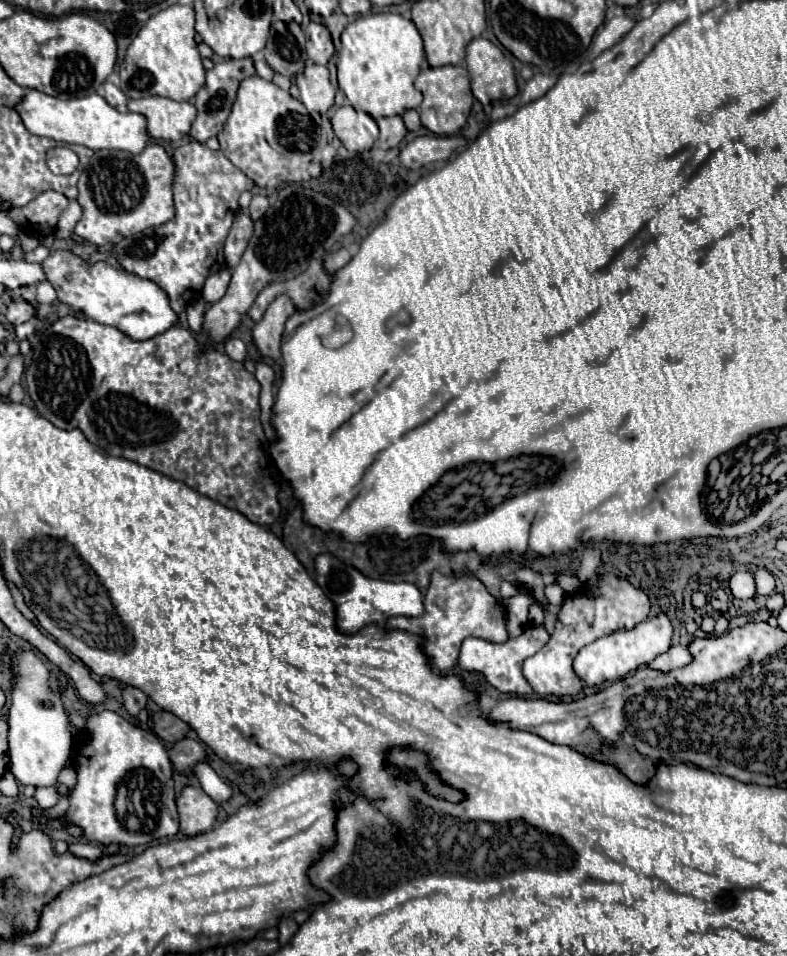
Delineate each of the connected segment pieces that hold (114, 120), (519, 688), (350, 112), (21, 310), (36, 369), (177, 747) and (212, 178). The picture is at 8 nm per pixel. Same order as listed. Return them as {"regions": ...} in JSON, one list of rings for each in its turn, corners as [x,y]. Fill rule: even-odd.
{"regions":[[[[27,89],[25,97],[21,99],[21,103],[17,103],[15,111],[21,115],[31,135],[47,137],[69,145],[85,145],[93,151],[121,149],[127,153],[141,153],[149,141],[145,129],[145,117],[137,113],[119,113],[97,93],[79,99],[57,99],[37,89]]],[[[527,623],[523,633],[519,637],[511,637],[505,643],[489,643],[485,639],[477,639],[477,637],[467,637],[461,645],[461,653],[459,653],[459,665],[467,671],[479,671],[485,675],[485,679],[497,687],[503,693],[517,693],[517,695],[531,695],[533,689],[527,683],[527,679],[521,673],[521,665],[527,657],[535,655],[545,643],[549,641],[549,633],[545,629],[545,625],[535,625],[535,623]]],[[[343,105],[335,111],[335,115],[331,117],[331,124],[335,135],[341,139],[341,143],[345,145],[347,151],[353,153],[361,153],[365,149],[371,149],[375,145],[375,139],[371,137],[371,133],[359,123],[357,113],[351,105]]],[[[11,299],[11,303],[7,305],[7,311],[5,311],[5,317],[9,323],[21,325],[35,317],[35,307],[23,299]]],[[[67,315],[57,319],[43,333],[41,343],[33,347],[33,359],[25,377],[37,413],[55,427],[63,431],[81,429],[105,453],[187,483],[201,495],[243,513],[249,521],[269,527],[281,511],[277,501],[277,467],[269,457],[267,439],[259,421],[261,385],[241,365],[217,349],[207,349],[201,355],[195,335],[183,327],[171,327],[151,339],[135,341],[117,327]]],[[[185,737],[185,739],[177,741],[177,743],[171,747],[169,757],[171,757],[171,761],[177,765],[179,771],[189,773],[189,771],[193,771],[193,765],[195,765],[197,761],[203,761],[203,759],[205,759],[205,749],[203,749],[203,745],[201,745],[199,741]]],[[[191,141],[187,145],[181,145],[173,151],[173,161],[175,161],[175,183],[173,183],[173,199],[175,199],[175,217],[159,227],[149,227],[133,237],[125,237],[119,243],[111,247],[113,257],[119,261],[119,265],[137,277],[149,279],[157,283],[171,299],[173,311],[183,313],[185,307],[201,297],[201,289],[205,279],[209,277],[211,265],[217,261],[227,239],[227,233],[231,229],[231,223],[235,215],[239,213],[239,195],[243,191],[251,191],[255,183],[241,171],[237,169],[225,155],[223,151],[211,151],[207,145],[199,141]]]]}

